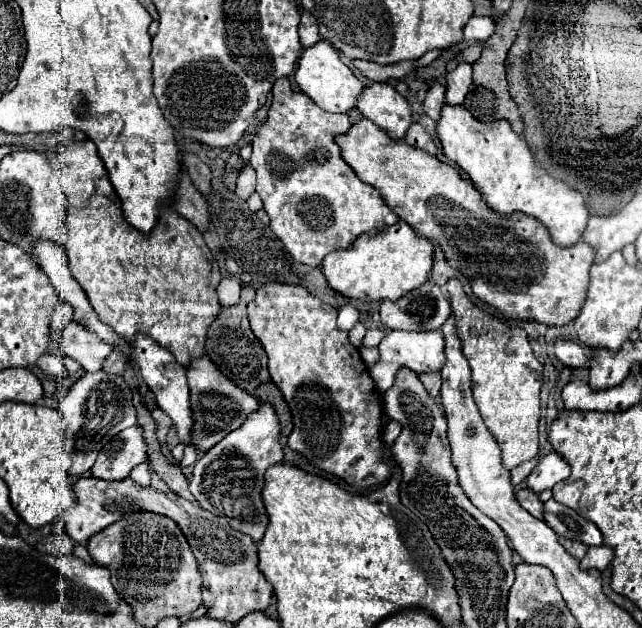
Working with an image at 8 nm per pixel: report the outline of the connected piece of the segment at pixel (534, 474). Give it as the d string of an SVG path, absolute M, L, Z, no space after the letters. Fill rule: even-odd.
M549 451L529 473L527 487L535 493L543 489L553 489L555 483L569 477L569 465L559 457L559 453Z

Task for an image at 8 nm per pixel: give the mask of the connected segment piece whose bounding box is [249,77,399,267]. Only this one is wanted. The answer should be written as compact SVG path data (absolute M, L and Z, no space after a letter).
M277 79L273 85L273 105L263 127L253 139L253 155L249 165L257 171L257 193L263 199L263 209L271 219L273 233L285 243L295 261L321 267L321 261L337 249L347 247L361 233L383 231L399 221L399 217L385 205L379 191L363 183L355 171L343 161L341 147L335 137L351 129L347 113L327 113L313 99L301 91L291 91L289 79Z

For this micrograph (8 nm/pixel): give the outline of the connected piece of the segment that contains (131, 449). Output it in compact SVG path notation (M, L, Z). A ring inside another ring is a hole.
M135 425L115 435L99 451L91 475L105 481L119 481L125 479L129 471L143 461L147 461L147 447L143 439L143 429Z

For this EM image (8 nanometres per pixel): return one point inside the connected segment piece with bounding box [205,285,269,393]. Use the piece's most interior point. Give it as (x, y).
(230, 343)

